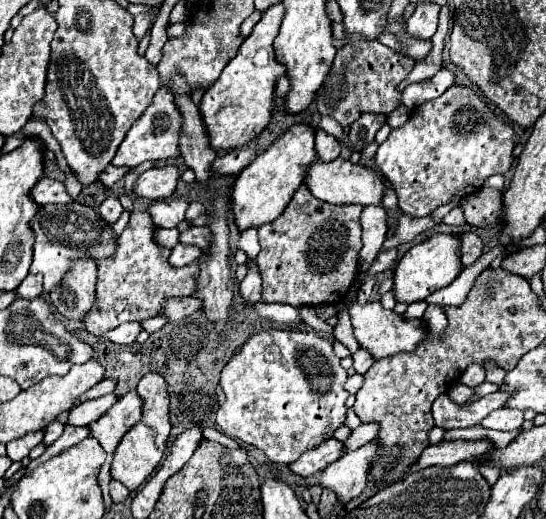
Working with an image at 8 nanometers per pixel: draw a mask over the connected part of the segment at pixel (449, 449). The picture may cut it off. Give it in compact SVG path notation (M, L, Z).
M481 439L481 441L441 441L437 445L429 445L421 457L409 465L409 473L413 471L421 471L433 465L441 465L441 467L449 467L455 465L457 461L473 461L475 457L483 455L489 449L491 441L489 439Z

